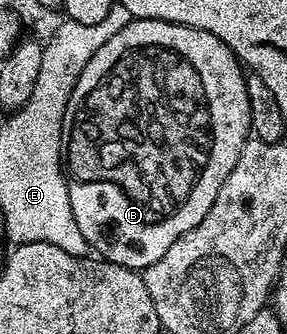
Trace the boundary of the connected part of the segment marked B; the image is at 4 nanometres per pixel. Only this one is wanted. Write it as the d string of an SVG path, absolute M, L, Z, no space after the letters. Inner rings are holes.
M133 18L126 27L118 30L118 34L114 34L114 38L110 38L110 42L106 42L106 46L94 54L94 58L90 58L90 62L86 62L86 70L82 70L62 118L60 147L62 167L68 181L70 210L74 210L74 222L78 222L78 230L82 230L82 238L86 238L89 249L111 264L133 270L143 270L158 262L158 258L162 258L162 254L174 246L178 237L186 234L186 230L194 230L194 226L198 226L198 222L210 214L210 206L214 206L214 198L218 198L222 182L230 178L230 170L234 170L244 143L249 139L250 98L246 94L246 72L227 44L206 30L185 24Z

